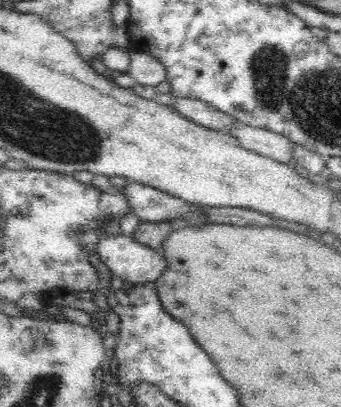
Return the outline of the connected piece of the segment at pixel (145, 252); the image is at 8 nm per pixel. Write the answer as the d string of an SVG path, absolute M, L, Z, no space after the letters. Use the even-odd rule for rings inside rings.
M122 233L118 235L99 234L96 254L100 258L100 263L110 270L112 276L119 277L126 285L153 283L164 271L166 263L159 249L145 247Z

